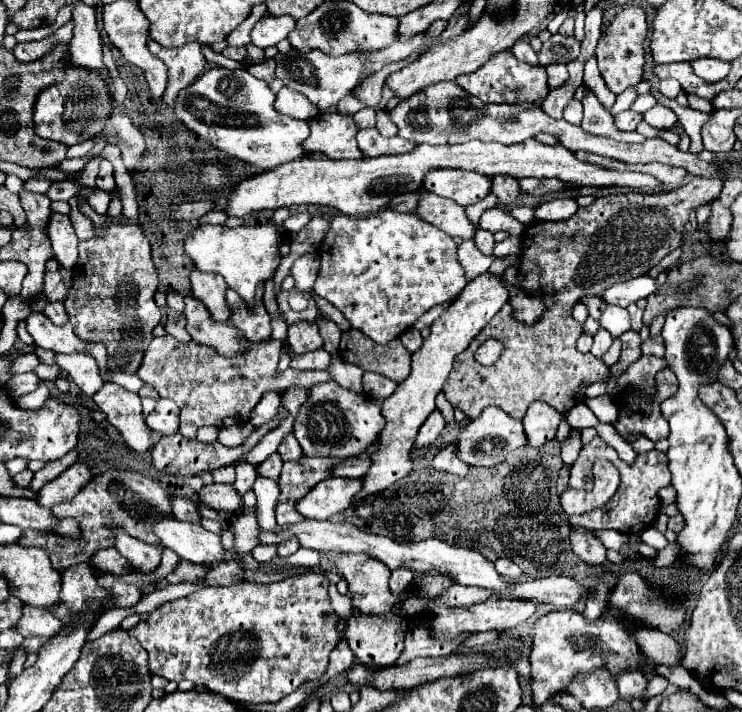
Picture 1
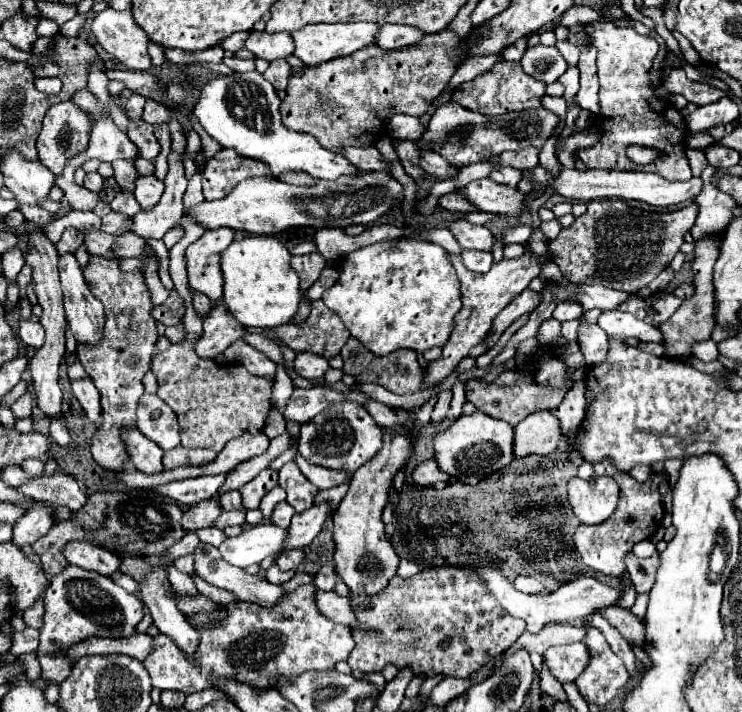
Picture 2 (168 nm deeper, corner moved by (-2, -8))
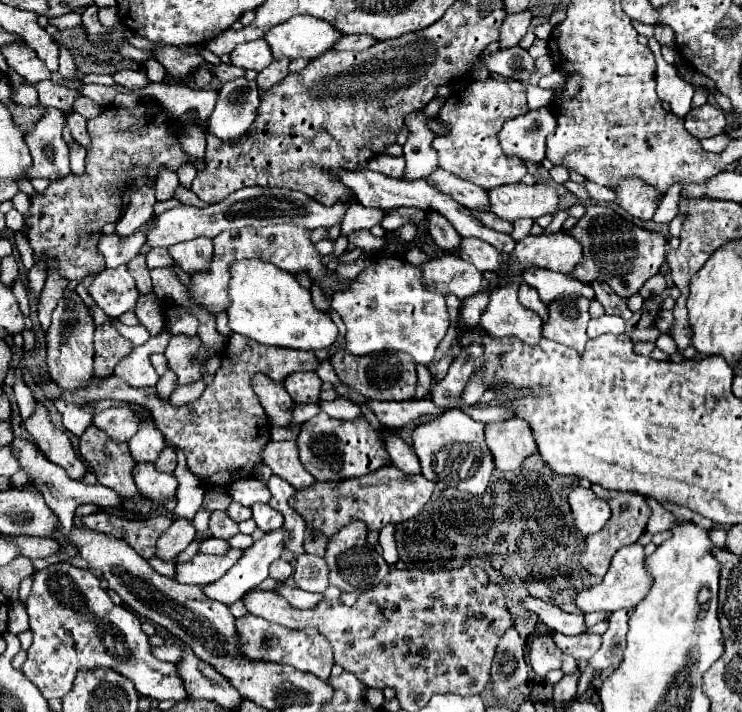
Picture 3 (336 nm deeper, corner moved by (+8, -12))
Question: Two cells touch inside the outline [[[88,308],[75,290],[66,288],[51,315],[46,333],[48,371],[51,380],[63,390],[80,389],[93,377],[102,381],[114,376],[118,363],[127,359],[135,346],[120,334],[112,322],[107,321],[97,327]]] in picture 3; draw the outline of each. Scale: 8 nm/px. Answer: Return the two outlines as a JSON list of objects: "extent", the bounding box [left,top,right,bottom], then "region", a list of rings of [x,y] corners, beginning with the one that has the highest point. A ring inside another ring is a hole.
[{"extent":[46,288,97,390],"region":[[[66,288],[51,315],[51,324],[46,333],[48,371],[51,380],[63,390],[80,389],[86,381],[93,378],[93,336],[97,326],[88,308],[75,290]]]},{"extent":[92,321,135,381],"region":[[[108,321],[96,328],[93,341],[95,354],[92,376],[98,381],[114,376],[114,369],[118,363],[127,359],[135,346],[120,334],[112,322]]]}]

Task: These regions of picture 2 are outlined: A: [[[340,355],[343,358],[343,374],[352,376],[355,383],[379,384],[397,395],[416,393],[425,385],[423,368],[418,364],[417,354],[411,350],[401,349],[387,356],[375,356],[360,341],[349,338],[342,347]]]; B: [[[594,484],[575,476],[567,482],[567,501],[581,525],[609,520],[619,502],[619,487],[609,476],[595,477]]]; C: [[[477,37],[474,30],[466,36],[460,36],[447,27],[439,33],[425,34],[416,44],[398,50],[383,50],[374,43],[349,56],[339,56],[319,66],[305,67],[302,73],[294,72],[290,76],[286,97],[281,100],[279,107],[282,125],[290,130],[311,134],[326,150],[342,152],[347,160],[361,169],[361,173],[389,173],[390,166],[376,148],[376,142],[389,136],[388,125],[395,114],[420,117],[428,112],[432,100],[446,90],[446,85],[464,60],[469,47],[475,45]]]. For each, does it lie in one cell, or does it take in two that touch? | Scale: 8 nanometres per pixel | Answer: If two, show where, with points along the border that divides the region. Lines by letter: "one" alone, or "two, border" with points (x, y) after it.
A: one
B: one
C: two, border (374, 145), (348, 146), (341, 151)

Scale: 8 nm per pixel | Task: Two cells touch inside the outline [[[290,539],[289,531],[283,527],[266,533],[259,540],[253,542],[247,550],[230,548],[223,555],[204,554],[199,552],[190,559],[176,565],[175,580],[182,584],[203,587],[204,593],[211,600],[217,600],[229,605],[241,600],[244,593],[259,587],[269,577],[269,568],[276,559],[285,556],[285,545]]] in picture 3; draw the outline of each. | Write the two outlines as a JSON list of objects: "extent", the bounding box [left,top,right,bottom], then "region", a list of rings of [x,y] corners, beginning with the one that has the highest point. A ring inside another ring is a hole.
[{"extent":[203,527,290,605],"region":[[[283,527],[277,528],[276,531],[266,533],[266,535],[259,540],[253,542],[250,548],[244,550],[240,560],[236,561],[236,565],[232,566],[220,580],[211,582],[203,587],[204,593],[211,600],[217,600],[223,604],[229,605],[241,600],[244,593],[259,587],[262,582],[269,577],[269,568],[276,559],[285,556],[285,545],[290,539],[289,531],[285,531]]]},{"extent":[175,548,244,587],"region":[[[230,548],[223,555],[199,552],[190,559],[176,565],[175,580],[182,584],[204,587],[220,580],[236,561],[240,560],[244,549]]]}]

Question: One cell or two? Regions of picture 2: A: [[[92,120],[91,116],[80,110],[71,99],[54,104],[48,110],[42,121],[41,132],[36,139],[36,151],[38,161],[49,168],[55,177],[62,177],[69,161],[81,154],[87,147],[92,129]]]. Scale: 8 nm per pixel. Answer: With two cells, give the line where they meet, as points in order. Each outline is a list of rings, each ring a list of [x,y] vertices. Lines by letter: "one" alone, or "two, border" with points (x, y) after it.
A: one

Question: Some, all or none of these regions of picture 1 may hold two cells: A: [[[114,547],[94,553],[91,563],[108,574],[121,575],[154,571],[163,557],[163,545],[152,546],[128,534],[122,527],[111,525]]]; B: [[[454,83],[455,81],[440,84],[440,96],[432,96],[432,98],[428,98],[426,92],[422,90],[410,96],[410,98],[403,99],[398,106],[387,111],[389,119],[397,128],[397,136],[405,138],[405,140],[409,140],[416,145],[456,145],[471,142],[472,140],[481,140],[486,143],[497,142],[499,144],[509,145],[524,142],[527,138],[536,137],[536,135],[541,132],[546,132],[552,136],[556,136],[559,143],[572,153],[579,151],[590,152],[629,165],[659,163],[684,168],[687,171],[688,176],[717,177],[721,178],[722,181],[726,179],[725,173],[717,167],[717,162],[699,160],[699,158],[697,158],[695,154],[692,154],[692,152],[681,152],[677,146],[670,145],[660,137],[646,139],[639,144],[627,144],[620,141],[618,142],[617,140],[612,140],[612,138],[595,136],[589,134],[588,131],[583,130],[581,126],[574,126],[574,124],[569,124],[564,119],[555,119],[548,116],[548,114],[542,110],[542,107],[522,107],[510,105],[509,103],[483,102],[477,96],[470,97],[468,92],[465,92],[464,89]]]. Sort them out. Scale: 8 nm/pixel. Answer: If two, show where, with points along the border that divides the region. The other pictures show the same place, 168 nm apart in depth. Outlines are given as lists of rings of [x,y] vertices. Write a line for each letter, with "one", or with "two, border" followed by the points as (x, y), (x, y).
A: two, border (112, 547), (131, 563), (134, 570)
B: one

